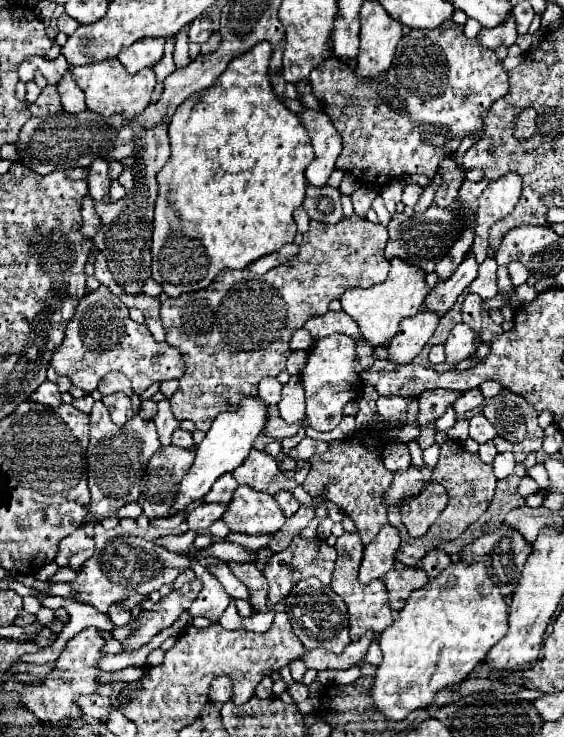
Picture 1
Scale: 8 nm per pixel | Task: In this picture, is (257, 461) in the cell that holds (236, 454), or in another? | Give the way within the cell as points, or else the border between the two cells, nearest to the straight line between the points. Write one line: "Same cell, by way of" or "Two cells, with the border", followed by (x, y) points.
Two cells, with the border (232, 473), (238, 466), (243, 465), (247, 461), (247, 457), (253, 448)

